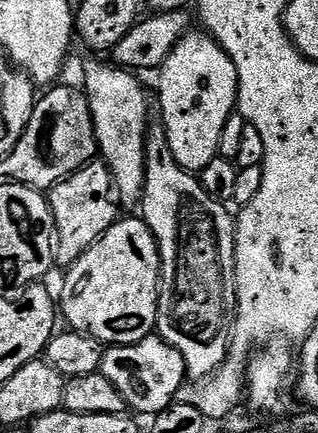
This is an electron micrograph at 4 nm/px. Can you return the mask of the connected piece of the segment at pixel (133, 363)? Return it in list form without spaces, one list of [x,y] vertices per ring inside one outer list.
[[[160,335],[144,337],[134,345],[114,345],[106,348],[105,358],[101,364],[101,374],[123,395],[126,406],[134,414],[162,413],[168,405],[174,404],[187,381],[185,360],[175,347],[171,347]]]

